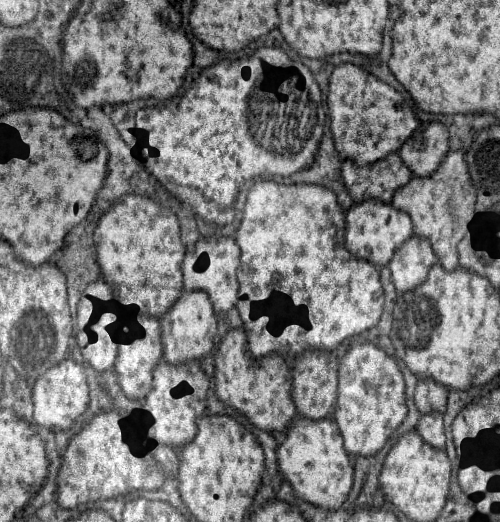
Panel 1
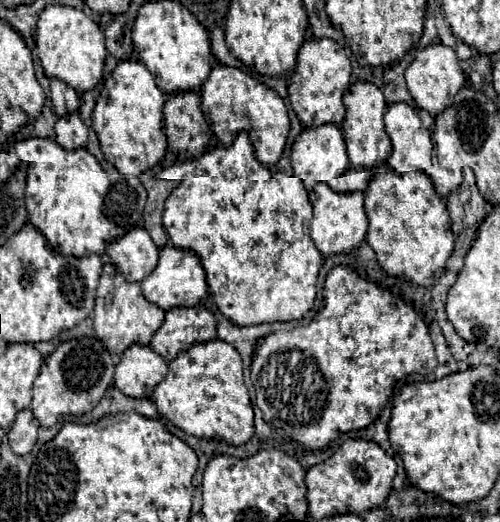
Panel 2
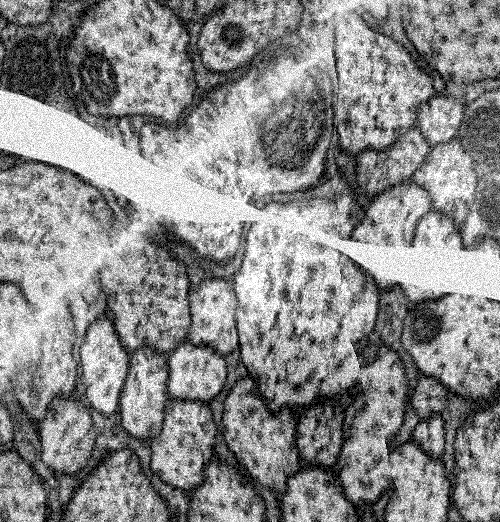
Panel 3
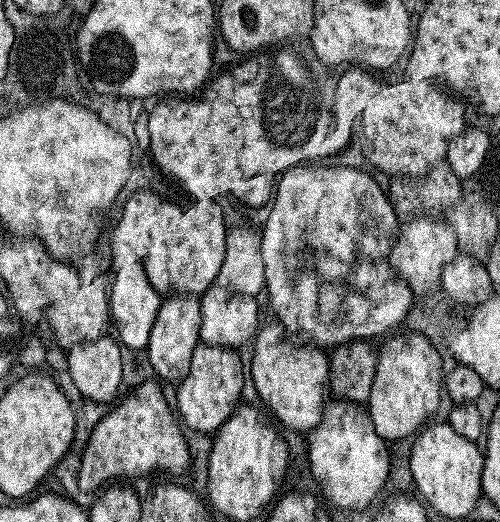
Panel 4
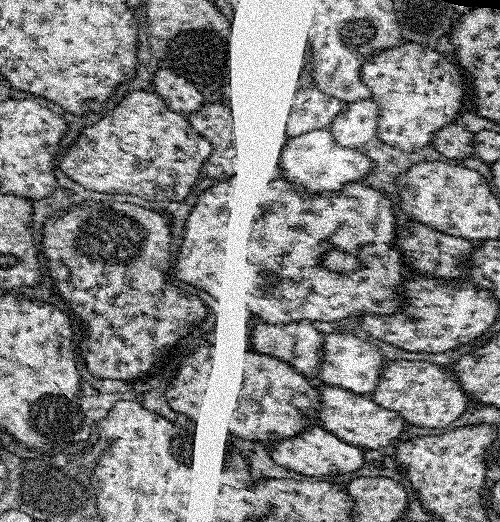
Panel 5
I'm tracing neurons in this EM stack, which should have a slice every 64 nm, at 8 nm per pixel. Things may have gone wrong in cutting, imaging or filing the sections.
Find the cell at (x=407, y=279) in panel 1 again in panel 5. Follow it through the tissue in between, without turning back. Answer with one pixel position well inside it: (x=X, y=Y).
(x=357, y=123)

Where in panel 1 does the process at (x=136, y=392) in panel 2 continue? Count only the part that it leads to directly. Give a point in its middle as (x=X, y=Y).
(x=423, y=153)

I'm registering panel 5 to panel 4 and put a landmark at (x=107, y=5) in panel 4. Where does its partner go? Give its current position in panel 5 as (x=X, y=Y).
(x=4, y=414)

